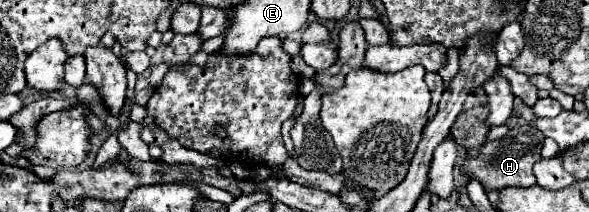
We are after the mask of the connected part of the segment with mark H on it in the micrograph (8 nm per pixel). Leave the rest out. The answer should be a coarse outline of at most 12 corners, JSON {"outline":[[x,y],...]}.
{"outline":[[509,129],[465,157],[461,175],[485,191],[535,185],[543,135]]}

